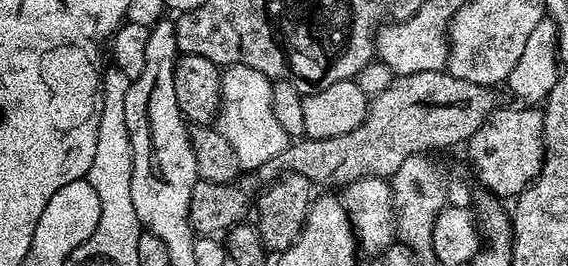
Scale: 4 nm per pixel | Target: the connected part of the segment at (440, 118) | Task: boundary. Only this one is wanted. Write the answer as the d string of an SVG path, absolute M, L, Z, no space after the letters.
M419 71L415 75L394 76L393 81L379 96L369 102L369 113L347 135L331 139L305 137L294 140L275 159L267 159L255 171L261 187L268 187L286 173L303 175L314 186L343 187L360 177L391 179L399 166L411 159L413 153L441 149L444 145L468 143L495 108L495 102L484 85L455 79L448 71Z

